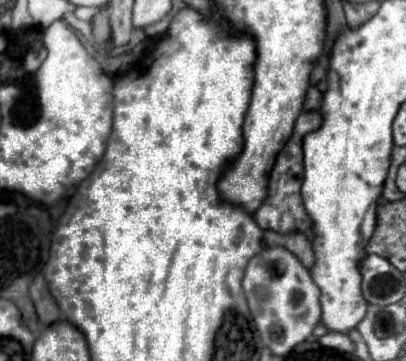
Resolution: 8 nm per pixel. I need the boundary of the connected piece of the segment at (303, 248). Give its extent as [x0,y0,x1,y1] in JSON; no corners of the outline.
[264,230,314,268]

